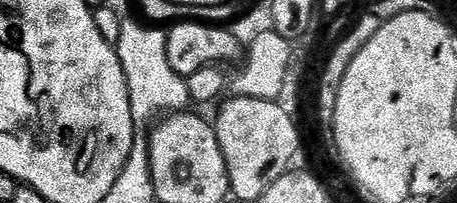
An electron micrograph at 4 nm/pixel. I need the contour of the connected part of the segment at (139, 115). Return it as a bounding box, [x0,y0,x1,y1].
[115,18,191,130]

